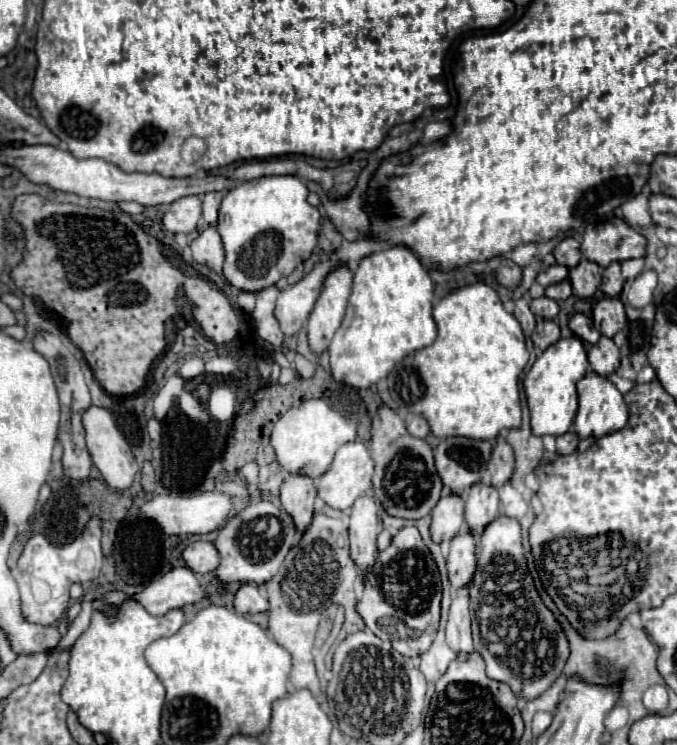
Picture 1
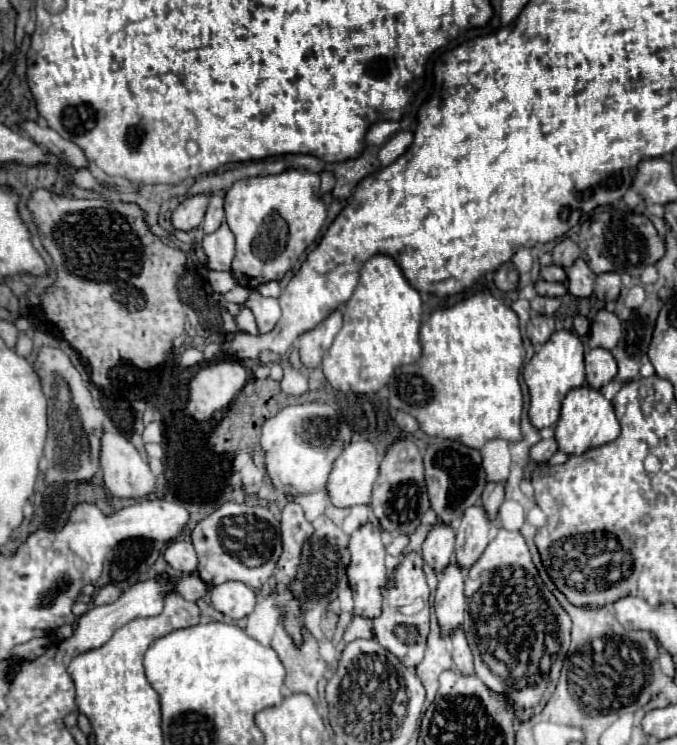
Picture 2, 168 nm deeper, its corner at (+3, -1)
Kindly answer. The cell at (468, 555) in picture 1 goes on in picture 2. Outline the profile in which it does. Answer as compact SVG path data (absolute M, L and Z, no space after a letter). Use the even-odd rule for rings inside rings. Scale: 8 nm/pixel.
M450 563L442 573L434 597L434 609L442 635L450 635L464 619L466 597L464 597L464 569L458 563Z

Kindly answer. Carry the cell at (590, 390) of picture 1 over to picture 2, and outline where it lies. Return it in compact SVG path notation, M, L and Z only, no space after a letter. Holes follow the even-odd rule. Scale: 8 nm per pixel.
M590 385L576 387L574 391L568 391L564 403L560 421L556 425L556 441L558 447L570 455L580 455L592 447L600 447L604 443L614 441L620 435L620 423L616 419L612 403L602 395L600 389L594 389Z

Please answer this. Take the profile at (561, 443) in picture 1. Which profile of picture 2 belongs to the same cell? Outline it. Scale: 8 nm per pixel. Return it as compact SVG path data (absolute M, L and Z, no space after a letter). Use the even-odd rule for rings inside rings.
M548 439L548 441L540 441L530 449L530 457L536 463L546 463L550 461L550 457L558 451L558 443L556 439Z

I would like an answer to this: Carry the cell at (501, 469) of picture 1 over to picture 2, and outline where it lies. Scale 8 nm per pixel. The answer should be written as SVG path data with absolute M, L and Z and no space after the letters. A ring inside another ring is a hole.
M488 481L486 487L484 487L484 493L482 493L482 505L484 509L488 511L490 519L496 517L498 513L498 507L502 505L504 501L504 481Z

